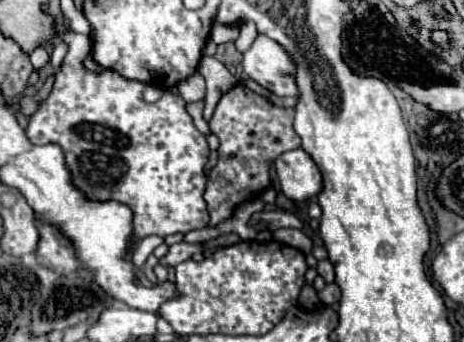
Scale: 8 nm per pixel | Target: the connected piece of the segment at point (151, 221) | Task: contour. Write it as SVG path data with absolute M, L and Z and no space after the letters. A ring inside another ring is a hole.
M60 17L60 37L68 45L62 67L56 71L56 81L50 97L30 117L28 137L36 145L58 143L64 149L66 165L72 173L72 181L90 199L108 201L116 199L126 203L134 211L134 237L140 241L148 235L174 235L202 229L208 225L208 211L204 203L206 175L204 165L210 149L206 137L194 127L192 117L186 111L186 101L180 95L164 93L156 103L144 103L144 83L128 81L116 71L92 73L82 63L88 55L90 39L68 27L68 19Z

